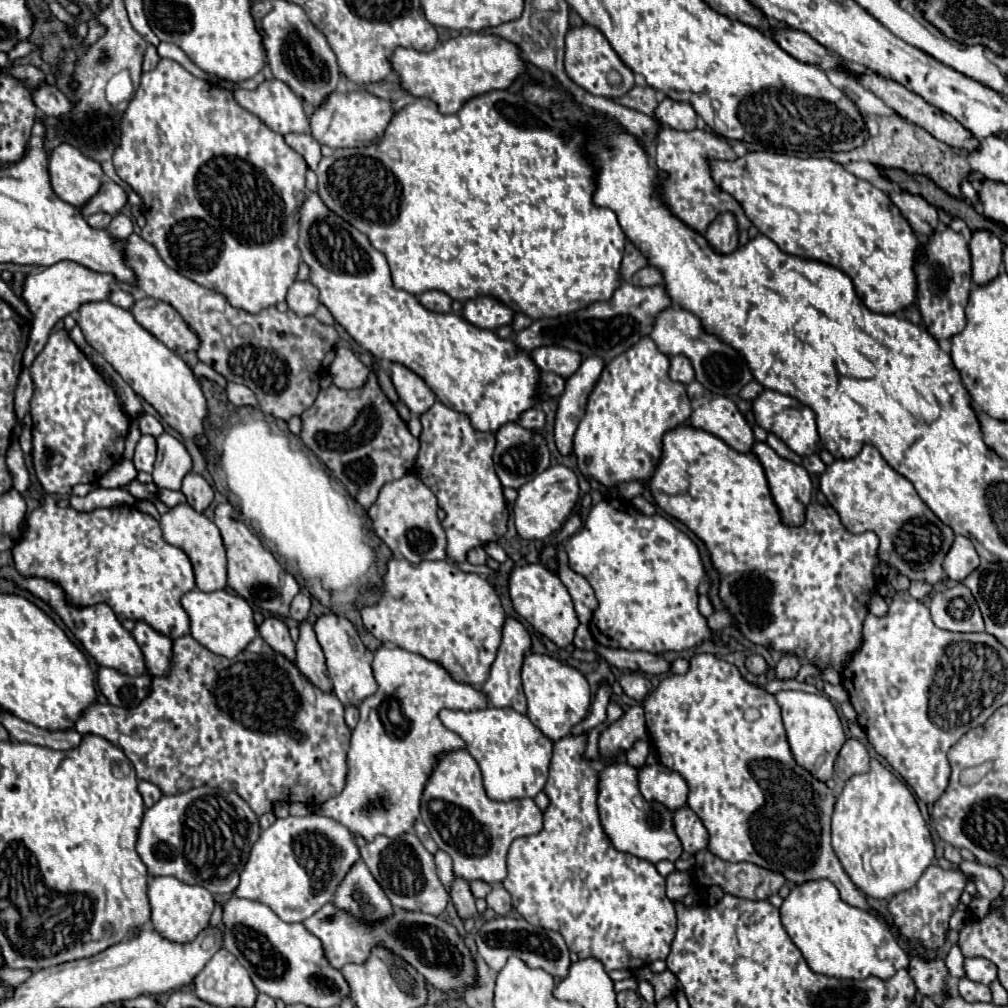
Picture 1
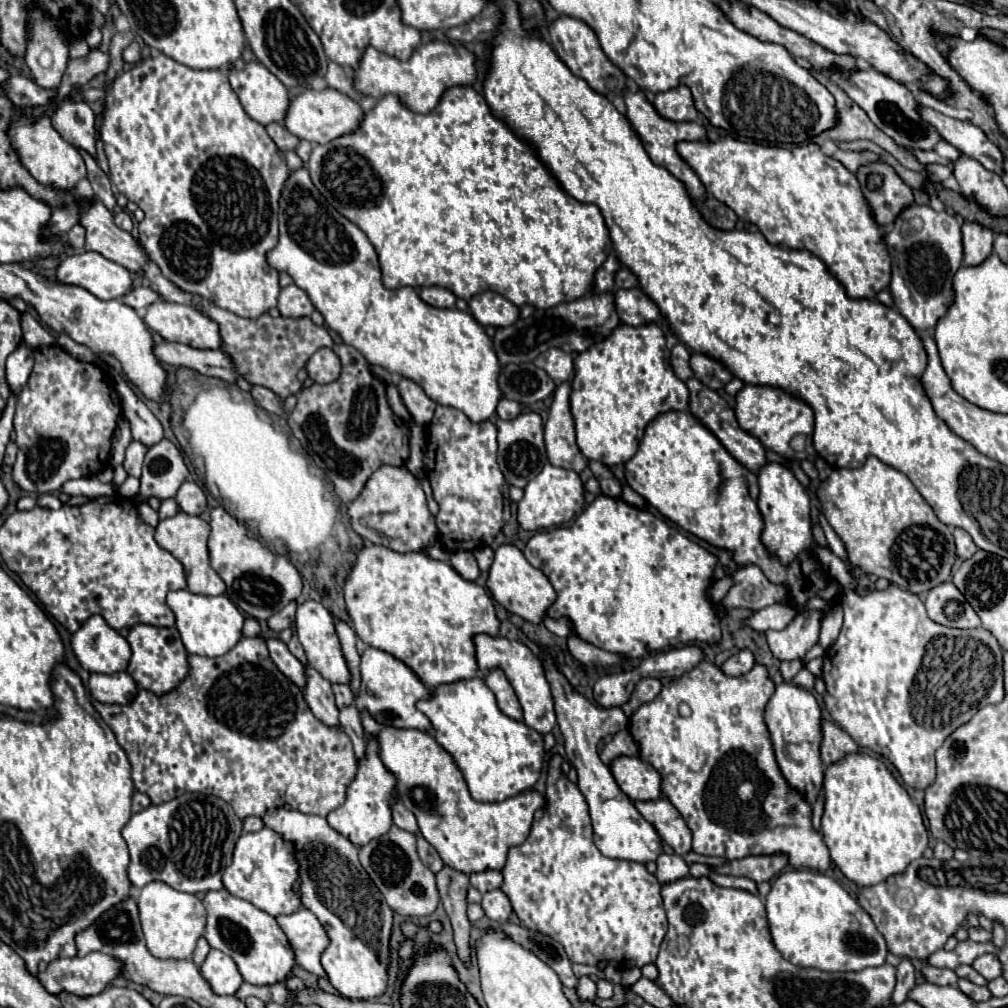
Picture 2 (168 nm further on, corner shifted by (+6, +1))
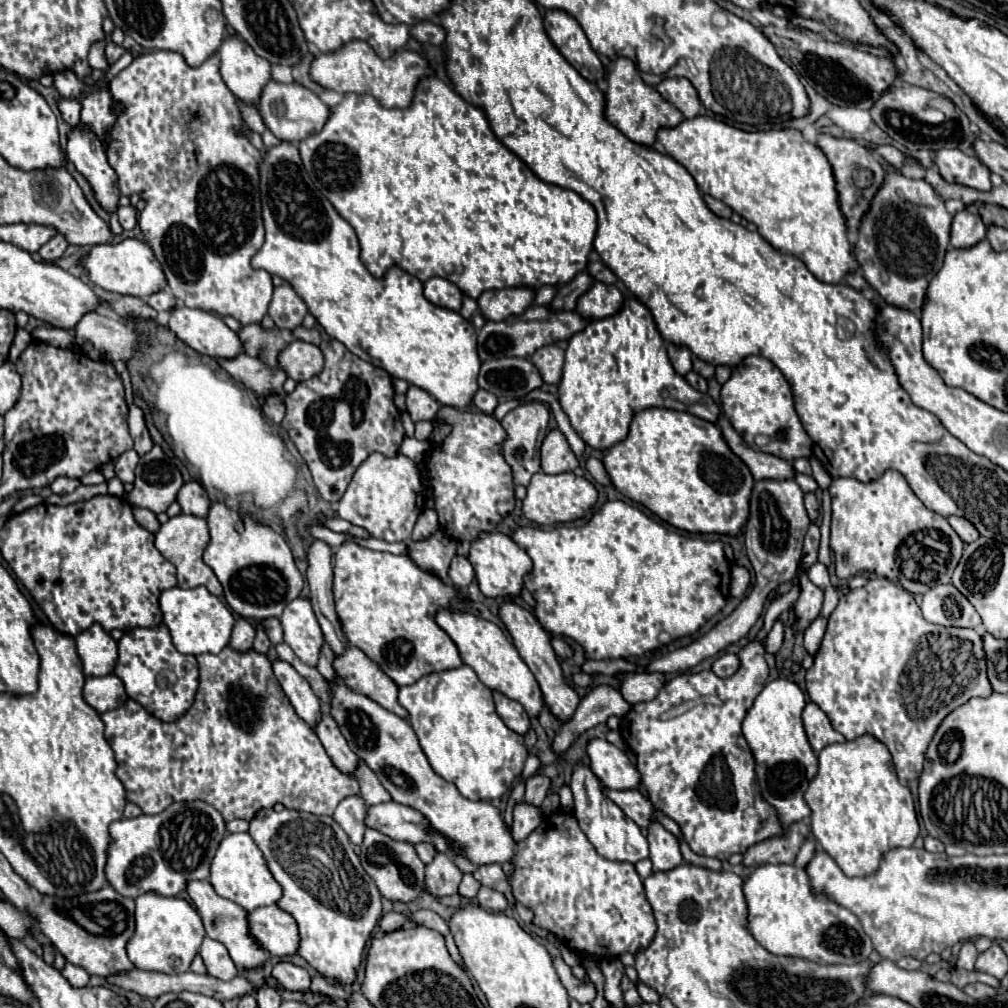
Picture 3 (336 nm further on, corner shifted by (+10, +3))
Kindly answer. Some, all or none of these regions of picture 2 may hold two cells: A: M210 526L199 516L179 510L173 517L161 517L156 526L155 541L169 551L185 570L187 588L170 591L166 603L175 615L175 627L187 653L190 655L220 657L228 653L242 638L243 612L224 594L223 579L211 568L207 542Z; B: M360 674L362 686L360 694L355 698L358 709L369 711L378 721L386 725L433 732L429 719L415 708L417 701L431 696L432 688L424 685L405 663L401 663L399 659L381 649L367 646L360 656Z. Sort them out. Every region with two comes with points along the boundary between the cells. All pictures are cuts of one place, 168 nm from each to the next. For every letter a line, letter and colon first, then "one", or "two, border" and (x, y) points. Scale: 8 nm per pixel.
A: two, border (186, 589), (200, 594), (223, 594)
B: one

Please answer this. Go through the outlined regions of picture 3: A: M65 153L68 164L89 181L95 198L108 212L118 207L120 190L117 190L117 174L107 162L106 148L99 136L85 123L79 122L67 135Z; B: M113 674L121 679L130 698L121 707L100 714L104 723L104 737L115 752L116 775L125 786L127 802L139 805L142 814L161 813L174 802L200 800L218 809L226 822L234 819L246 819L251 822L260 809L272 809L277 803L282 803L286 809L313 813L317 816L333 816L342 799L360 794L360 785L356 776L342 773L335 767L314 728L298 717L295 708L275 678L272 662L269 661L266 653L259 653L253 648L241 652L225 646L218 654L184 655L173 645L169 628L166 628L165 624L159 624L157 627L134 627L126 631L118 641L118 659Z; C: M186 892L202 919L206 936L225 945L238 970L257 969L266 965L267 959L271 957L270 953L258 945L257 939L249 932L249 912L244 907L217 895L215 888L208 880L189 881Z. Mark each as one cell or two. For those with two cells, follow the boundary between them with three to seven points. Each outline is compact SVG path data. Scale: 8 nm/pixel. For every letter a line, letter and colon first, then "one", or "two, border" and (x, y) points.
A: one
B: two, border (196, 656), (198, 685), (192, 702), (177, 718), (162, 720), (142, 704), (129, 698)
C: one

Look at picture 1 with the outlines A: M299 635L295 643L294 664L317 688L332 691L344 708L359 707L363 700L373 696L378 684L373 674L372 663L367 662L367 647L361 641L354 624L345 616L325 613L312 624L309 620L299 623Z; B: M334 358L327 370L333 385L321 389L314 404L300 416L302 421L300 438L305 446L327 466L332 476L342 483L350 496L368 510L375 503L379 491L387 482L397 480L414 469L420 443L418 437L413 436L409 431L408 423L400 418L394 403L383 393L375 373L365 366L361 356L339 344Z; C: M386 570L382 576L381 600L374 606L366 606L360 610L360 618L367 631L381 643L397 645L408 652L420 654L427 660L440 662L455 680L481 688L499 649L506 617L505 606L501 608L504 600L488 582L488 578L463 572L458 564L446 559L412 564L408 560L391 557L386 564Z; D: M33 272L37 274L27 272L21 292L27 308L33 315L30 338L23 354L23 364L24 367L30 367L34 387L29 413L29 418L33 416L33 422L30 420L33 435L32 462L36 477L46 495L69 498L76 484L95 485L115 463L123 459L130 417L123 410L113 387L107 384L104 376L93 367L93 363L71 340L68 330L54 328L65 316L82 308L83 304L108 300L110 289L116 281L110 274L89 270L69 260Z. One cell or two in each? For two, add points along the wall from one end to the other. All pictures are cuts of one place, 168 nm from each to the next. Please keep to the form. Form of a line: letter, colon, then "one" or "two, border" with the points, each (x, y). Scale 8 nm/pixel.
A: two, border (314, 624), (314, 634), (325, 659), (327, 675), (331, 682), (332, 690)
B: two, border (371, 372), (361, 387), (344, 389), (333, 385)
C: one
D: two, border (53, 328), (48, 333), (42, 349), (32, 359), (30, 367)

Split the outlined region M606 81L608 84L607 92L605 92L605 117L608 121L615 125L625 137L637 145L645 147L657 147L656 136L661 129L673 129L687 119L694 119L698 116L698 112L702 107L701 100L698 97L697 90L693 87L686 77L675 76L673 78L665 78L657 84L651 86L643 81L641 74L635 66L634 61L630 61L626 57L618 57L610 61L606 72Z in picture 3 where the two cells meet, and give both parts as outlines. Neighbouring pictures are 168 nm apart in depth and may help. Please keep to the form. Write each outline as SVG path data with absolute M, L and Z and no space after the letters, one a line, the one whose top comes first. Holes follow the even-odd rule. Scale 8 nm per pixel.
M618 57L610 61L606 72L608 84L605 92L605 117L615 125L625 137L637 145L657 147L656 136L661 129L673 129L685 120L684 115L665 101L654 86L643 81L634 61Z
M675 76L662 79L654 88L665 101L679 110L685 118L694 119L695 116L698 116L702 103L697 90L686 77Z

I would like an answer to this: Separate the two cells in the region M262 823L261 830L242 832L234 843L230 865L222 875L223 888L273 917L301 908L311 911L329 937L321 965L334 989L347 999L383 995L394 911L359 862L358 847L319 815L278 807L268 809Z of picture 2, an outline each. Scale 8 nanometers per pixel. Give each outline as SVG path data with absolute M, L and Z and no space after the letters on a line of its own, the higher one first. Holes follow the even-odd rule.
M283 807L268 809L262 817L264 827L275 831L285 842L293 846L295 859L298 864L298 878L293 882L293 890L299 895L302 908L311 911L322 925L322 930L329 937L326 949L321 953L322 970L326 979L347 999L378 998L387 988L387 967L390 963L390 935L394 924L394 911L387 905L381 891L358 859L358 847L347 837L333 829L326 817L319 815L301 814L293 809Z
M262 827L256 832L244 833L234 843L233 856L230 859L229 867L226 867L222 875L223 888L227 890L230 895L249 901L251 905L265 911L273 917L276 915L291 915L294 911L302 908L299 895L293 890L293 882L298 878L298 864L295 859L293 846L290 842L285 842L281 839L278 833L269 830L267 827Z

